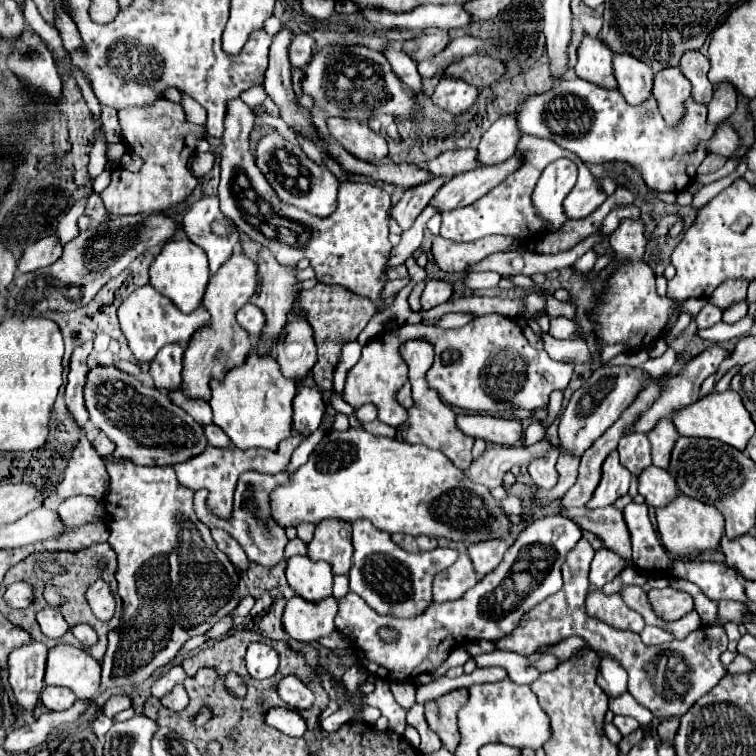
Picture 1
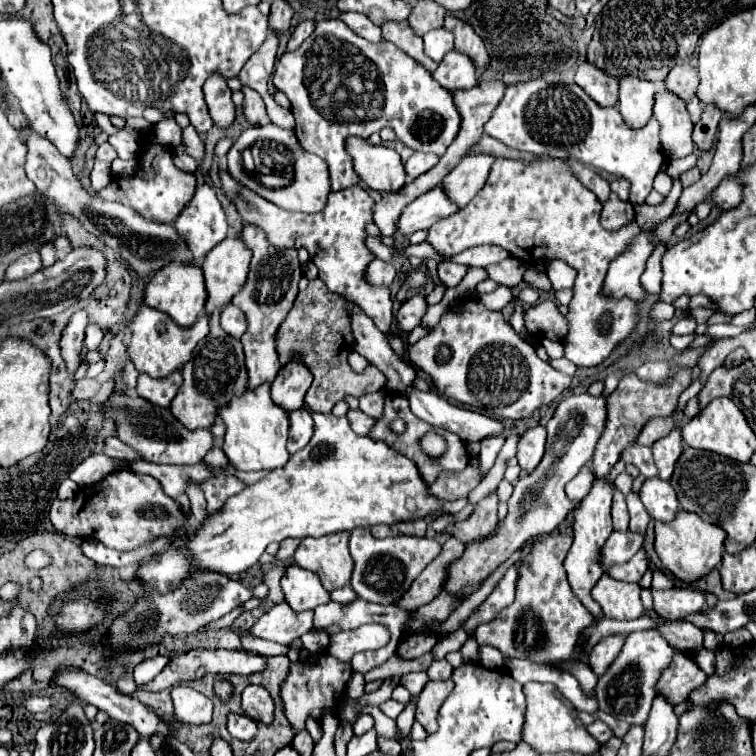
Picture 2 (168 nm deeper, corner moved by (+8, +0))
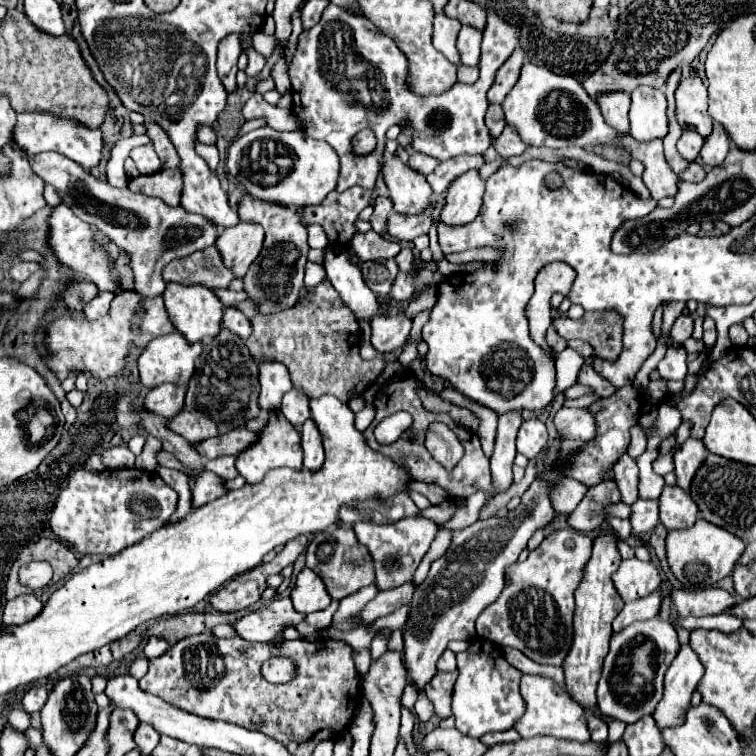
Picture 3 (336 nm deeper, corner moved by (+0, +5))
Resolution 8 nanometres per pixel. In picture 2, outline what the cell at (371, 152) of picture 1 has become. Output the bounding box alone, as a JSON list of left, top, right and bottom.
[348,140,406,192]

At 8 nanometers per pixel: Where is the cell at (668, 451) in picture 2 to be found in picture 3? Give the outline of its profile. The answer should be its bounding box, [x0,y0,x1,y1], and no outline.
[674,437,708,491]

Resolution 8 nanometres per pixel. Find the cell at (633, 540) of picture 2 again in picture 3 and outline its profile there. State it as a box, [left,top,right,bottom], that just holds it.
[628,499,658,535]

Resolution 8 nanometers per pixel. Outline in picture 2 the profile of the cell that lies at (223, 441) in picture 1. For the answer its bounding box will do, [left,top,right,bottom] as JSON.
[204,446,228,470]

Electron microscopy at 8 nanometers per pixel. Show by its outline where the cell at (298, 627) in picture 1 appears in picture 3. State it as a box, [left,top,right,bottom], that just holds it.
[234,599,304,643]

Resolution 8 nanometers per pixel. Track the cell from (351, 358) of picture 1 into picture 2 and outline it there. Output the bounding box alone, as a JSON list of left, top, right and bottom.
[235,470,269,485]

